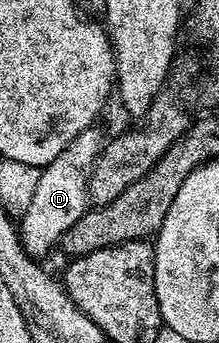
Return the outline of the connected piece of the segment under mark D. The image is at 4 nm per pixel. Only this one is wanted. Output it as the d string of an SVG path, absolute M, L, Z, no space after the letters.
M91 126L84 129L51 164L41 169L32 200L23 214L19 215L20 243L24 245L24 251L37 260L43 259L43 254L50 253L55 246L57 249L64 233L89 209L88 174L103 151L106 140L97 128Z

